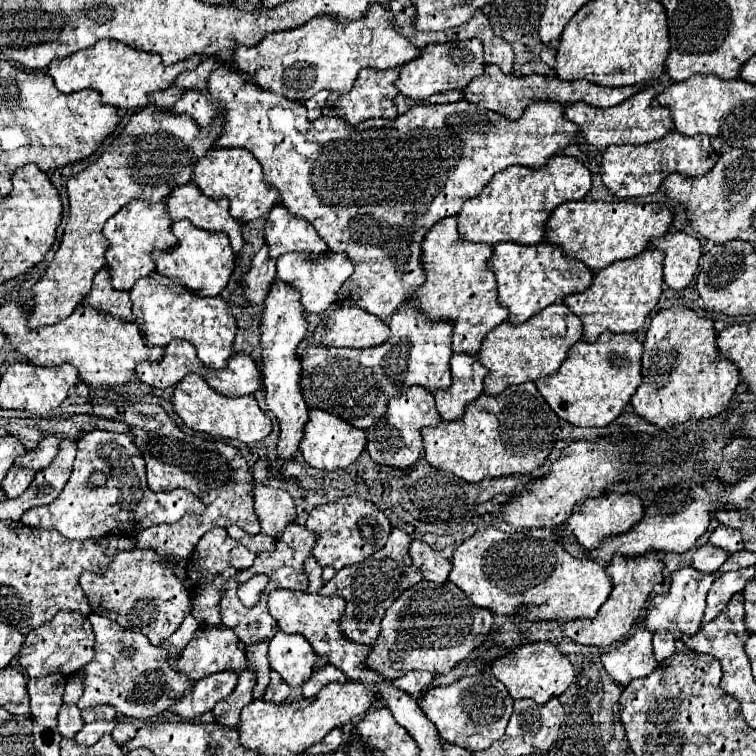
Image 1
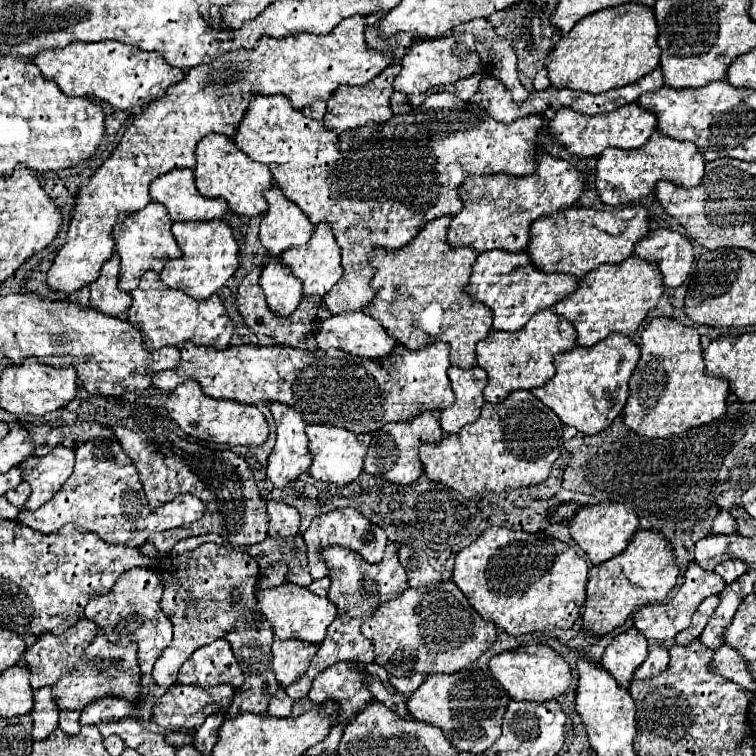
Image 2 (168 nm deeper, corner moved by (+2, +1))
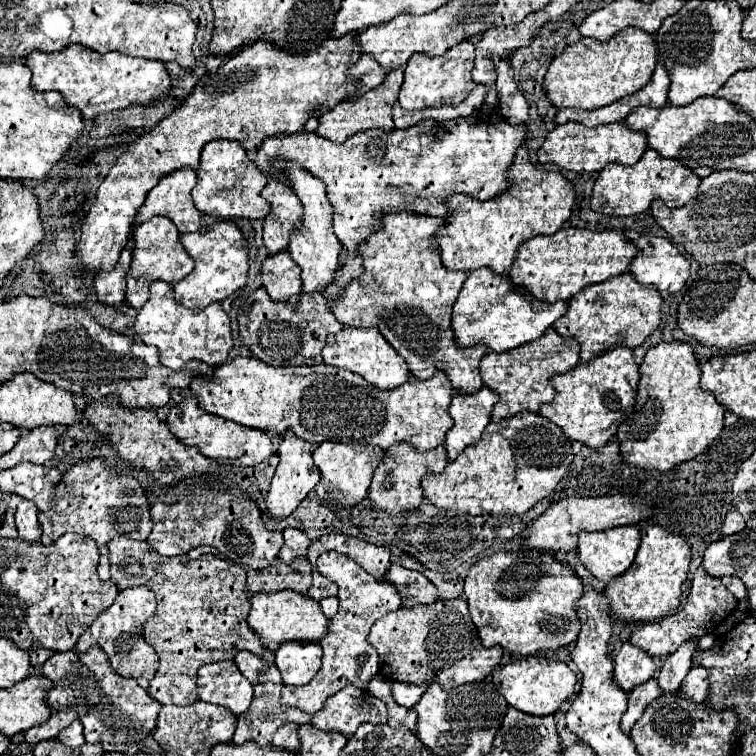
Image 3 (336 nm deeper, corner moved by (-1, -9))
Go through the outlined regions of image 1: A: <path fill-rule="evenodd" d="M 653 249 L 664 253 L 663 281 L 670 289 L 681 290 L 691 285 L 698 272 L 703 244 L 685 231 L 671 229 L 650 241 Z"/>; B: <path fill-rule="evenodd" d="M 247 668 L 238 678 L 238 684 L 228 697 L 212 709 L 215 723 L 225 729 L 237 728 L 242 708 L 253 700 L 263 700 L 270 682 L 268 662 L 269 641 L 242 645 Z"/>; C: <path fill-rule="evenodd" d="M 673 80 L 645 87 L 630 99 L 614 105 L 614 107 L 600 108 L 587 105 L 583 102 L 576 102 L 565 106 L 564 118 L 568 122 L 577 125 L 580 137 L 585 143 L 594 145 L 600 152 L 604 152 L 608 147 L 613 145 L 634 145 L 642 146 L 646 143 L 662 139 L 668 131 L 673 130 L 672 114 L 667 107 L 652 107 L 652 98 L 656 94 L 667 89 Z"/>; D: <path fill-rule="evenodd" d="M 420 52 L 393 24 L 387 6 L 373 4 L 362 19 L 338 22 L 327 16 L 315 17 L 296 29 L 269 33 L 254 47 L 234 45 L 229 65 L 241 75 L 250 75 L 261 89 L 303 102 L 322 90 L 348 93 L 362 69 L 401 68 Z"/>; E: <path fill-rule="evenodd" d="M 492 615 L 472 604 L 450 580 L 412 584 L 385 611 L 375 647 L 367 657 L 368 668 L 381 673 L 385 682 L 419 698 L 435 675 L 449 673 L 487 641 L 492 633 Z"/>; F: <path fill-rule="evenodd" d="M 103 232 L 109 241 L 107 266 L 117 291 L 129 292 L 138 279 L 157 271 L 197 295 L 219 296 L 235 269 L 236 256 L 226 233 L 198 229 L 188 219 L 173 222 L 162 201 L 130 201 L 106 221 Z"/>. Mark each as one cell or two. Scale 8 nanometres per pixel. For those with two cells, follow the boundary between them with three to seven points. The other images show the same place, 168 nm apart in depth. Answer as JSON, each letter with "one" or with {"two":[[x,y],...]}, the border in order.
{"A":"one","B":{"two":[[247,667],[252,674],[251,696],[253,699]]},"C":"one","D":"one","E":{"two":[[434,675],[428,670],[415,669],[407,671],[391,682]]},"F":{"two":[[173,222],[170,227],[177,242],[167,251],[157,249],[152,254],[156,270]]}}

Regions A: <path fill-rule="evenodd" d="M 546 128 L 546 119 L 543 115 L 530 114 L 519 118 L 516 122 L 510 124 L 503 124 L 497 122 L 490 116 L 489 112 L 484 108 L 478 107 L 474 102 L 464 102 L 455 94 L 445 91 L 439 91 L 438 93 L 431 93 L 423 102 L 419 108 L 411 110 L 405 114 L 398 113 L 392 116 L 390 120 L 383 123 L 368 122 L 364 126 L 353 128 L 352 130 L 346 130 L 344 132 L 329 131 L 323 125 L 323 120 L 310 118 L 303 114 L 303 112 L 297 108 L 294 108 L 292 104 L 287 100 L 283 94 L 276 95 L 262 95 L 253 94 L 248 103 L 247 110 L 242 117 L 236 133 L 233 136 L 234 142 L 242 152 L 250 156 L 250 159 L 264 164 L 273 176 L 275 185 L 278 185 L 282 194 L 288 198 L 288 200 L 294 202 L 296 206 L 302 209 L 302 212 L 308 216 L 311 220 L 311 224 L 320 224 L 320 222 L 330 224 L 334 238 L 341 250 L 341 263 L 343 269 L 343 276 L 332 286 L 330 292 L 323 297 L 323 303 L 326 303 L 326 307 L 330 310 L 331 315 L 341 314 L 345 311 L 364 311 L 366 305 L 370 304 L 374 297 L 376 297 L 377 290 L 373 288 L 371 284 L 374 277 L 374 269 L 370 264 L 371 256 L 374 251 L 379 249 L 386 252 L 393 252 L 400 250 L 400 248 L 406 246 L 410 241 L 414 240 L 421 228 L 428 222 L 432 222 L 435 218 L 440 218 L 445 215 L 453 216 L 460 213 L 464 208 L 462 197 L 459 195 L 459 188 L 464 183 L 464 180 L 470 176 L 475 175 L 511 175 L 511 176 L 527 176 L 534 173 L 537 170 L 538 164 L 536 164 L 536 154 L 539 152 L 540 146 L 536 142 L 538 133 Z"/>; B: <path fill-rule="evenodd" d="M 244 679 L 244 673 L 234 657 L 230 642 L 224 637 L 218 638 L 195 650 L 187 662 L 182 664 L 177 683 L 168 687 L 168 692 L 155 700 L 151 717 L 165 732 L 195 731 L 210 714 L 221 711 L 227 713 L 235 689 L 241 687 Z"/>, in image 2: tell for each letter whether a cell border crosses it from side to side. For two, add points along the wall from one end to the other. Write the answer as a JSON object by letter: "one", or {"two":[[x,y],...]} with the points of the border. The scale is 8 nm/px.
{"A":"one","B":{"two":[[177,683],[194,684],[196,686],[228,683],[234,689]]}}

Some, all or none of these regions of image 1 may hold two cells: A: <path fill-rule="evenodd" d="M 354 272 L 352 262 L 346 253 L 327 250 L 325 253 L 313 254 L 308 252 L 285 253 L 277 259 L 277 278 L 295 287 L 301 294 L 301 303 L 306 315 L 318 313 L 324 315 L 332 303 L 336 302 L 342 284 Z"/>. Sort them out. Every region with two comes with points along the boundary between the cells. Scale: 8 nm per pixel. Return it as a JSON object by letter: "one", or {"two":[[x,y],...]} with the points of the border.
{"A":"one"}

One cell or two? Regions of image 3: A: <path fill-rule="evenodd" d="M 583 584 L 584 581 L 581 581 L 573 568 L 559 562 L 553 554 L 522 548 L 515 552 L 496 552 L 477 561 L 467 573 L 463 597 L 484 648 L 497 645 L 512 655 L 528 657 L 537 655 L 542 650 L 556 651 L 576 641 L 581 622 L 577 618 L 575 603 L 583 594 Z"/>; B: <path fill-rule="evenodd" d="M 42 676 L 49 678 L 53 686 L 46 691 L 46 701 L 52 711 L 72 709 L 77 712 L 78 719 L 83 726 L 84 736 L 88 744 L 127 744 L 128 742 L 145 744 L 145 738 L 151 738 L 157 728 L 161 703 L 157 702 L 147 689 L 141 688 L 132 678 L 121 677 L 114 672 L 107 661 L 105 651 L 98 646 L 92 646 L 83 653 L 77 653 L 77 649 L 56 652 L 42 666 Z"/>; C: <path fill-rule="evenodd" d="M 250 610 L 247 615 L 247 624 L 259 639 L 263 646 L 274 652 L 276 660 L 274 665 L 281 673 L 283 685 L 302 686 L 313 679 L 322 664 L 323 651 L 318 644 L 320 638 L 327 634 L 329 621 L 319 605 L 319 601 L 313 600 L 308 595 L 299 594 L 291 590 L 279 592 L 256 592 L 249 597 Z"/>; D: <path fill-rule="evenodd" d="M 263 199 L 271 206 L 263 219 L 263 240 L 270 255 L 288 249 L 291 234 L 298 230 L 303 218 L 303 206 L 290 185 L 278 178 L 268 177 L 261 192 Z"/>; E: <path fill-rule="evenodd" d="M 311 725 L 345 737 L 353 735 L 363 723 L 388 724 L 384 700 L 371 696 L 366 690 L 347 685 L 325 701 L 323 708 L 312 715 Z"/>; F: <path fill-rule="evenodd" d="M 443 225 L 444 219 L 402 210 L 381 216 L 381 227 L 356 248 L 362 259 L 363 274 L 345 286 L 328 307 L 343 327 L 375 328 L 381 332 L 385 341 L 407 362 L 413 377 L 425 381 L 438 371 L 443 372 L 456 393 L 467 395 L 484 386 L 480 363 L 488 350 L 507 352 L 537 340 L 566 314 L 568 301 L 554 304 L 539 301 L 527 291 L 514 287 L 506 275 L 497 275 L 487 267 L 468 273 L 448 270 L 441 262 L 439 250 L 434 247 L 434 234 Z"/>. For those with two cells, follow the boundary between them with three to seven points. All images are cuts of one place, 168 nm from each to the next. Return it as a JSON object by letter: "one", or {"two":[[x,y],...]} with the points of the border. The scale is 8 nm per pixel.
{"A":"one","B":"one","C":{"two":[[317,643],[308,640],[288,639],[274,652]]},"D":"one","E":"one","F":{"two":[[468,273],[451,309],[453,339],[461,347],[480,343],[488,349]]}}

